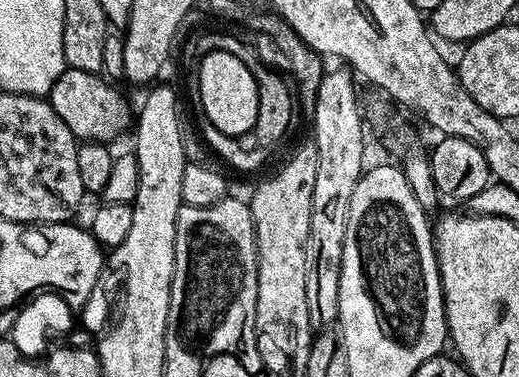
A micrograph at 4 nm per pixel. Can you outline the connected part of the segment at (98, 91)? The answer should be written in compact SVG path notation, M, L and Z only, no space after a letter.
M67 66L60 78L56 78L56 86L52 86L48 99L56 114L64 118L64 126L68 126L79 141L111 142L132 124L132 108L130 112L125 98L113 87L117 88L101 75Z

